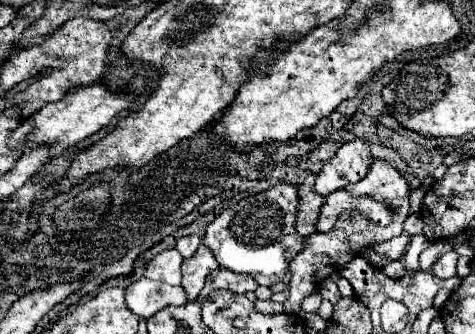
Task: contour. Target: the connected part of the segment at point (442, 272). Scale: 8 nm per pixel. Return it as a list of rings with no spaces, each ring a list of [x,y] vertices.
[[[446,251],[444,255],[440,255],[440,259],[434,263],[434,275],[438,279],[448,279],[456,275],[456,261],[458,261],[458,253],[456,251]]]

